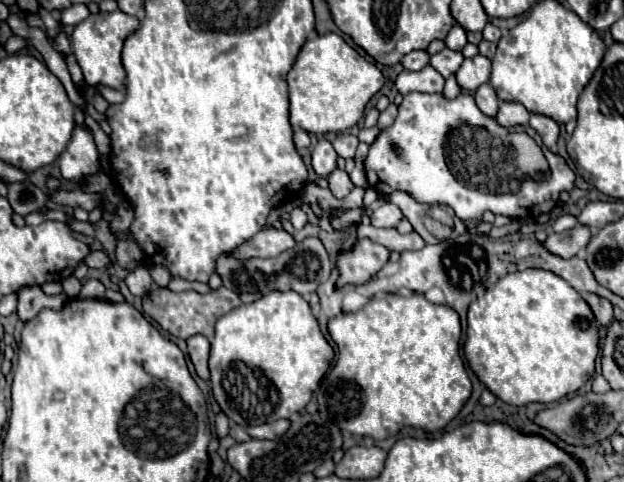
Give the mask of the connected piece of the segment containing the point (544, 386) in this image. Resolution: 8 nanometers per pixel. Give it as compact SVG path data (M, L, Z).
M525 269L525 271L517 271L517 273L509 273L503 279L499 279L489 291L485 291L475 303L469 305L469 313L467 313L467 341L463 345L465 357L469 361L469 367L473 369L473 373L477 375L477 379L501 401L509 403L509 405L527 405L527 403L553 403L563 399L569 393L575 393L577 389L581 389L593 375L595 369L595 357L599 351L599 335L597 335L597 321L593 317L591 307L581 299L581 295L561 277L557 277L551 271L543 271L543 269Z

